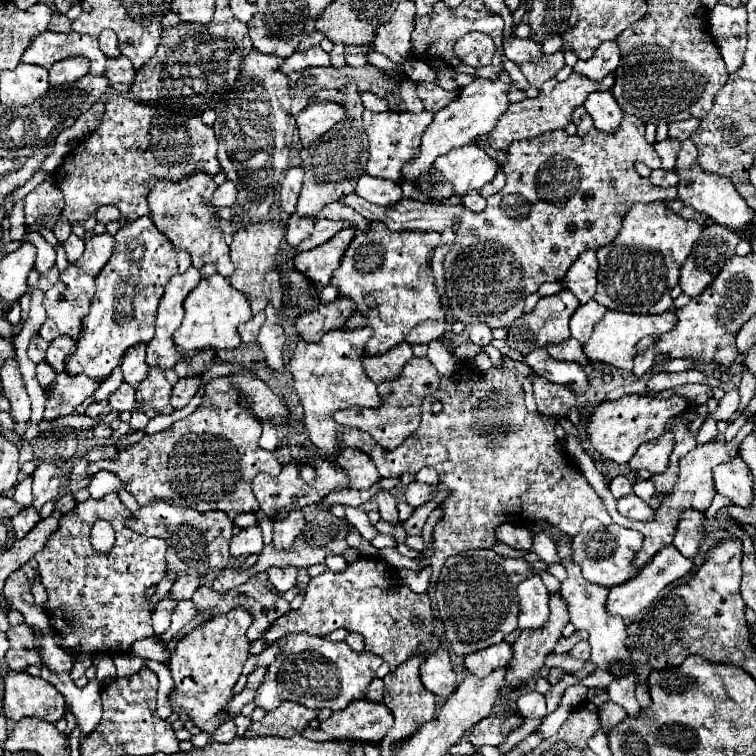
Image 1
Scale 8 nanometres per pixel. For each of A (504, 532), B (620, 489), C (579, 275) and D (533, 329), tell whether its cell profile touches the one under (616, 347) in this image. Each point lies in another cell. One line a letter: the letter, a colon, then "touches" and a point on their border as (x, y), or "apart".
A: apart
B: apart
C: apart
D: apart

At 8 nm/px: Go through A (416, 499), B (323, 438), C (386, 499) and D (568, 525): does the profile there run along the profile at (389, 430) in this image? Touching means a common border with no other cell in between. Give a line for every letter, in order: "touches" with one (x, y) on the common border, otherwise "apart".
A: apart
B: touches (359, 405)
C: apart
D: touches (406, 437)

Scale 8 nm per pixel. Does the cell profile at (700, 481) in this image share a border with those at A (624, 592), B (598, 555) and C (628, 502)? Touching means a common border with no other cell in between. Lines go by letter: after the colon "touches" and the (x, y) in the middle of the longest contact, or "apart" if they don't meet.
A: touches (654, 555)
B: touches (641, 544)
C: touches (645, 520)

